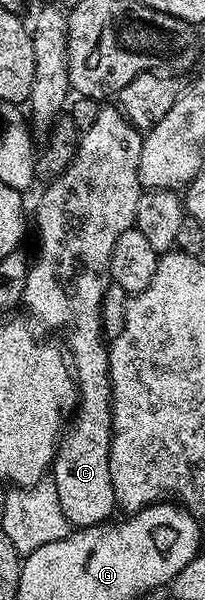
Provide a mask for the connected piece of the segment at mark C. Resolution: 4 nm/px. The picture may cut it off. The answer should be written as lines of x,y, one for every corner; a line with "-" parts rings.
112,105
100,106
96,120
93,125
89,125
89,129
82,132
79,137
79,147
75,150
75,157
69,169
65,169
63,175
59,175
46,184
47,187
43,191
43,196
39,199
39,204
35,207
35,215
33,211
33,223
39,226
39,252
36,253
35,259
30,260
29,270
27,272
27,280
25,281
25,293
23,294
22,306
27,307
26,314
40,328
48,327
51,331
56,331
60,335
62,346
65,348
66,354
69,356
69,362
73,368
75,376
75,385
77,388
77,406
73,412
73,418
70,420
69,426
64,430
59,447
55,451
55,461
53,464
53,482
57,491
57,498
60,501
61,510
68,519
72,528
78,529
81,527
92,527
98,523
106,523
112,518
111,514
116,514
117,504
115,502
115,494
113,493
113,481
109,475
109,455
111,453
111,438
113,437
113,413
111,412
111,374
109,373
109,359
111,353
109,350
108,340
103,333
103,318
101,317
101,305
108,287
111,286
113,280
111,277
111,258
113,257
113,245
117,245
117,239
121,237
121,233
125,233
130,227
135,226
135,214
137,213
138,199
141,194
141,184
139,181
139,162
141,161
141,145
143,144
144,132
134,127
123,115
118,106

